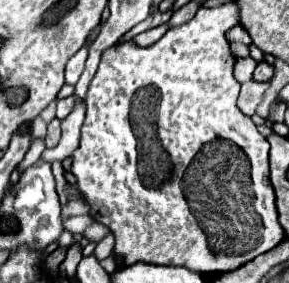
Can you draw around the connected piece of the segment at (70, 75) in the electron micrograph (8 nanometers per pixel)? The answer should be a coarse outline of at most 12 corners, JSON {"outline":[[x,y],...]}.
{"outline":[[99,29],[87,37],[85,45],[67,61],[65,81],[75,85],[81,77],[87,49]]}

